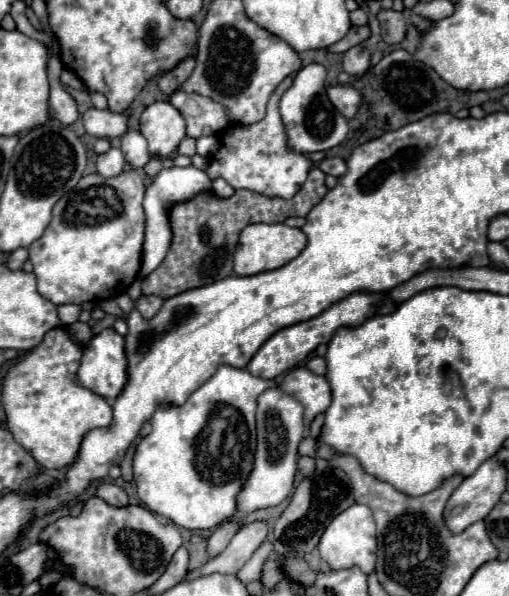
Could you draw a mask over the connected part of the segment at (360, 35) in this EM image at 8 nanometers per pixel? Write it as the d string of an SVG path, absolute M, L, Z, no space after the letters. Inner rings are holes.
M353 26L347 36L343 40L339 40L337 44L333 44L329 50L331 52L347 52L349 48L353 48L355 44L363 44L367 38L371 36L371 30L369 26Z

